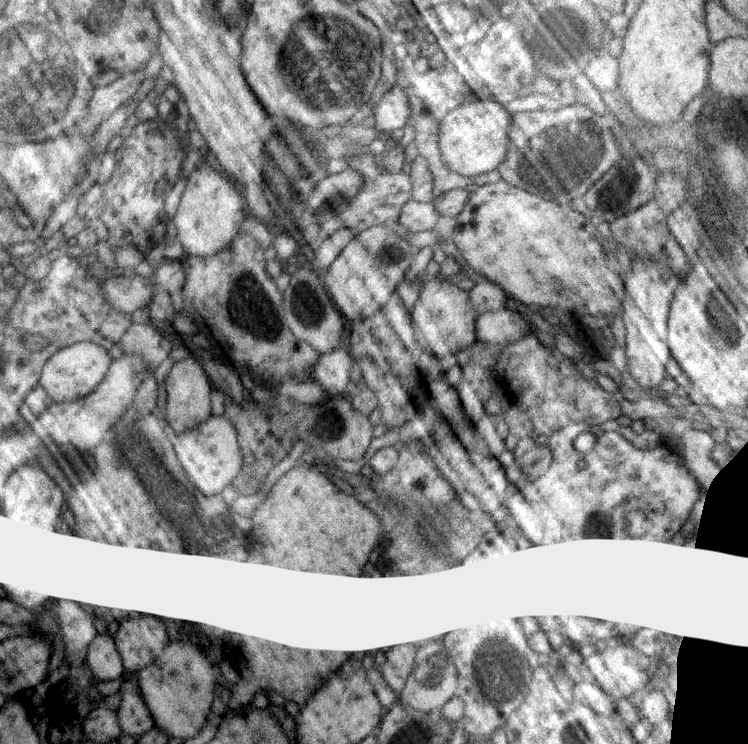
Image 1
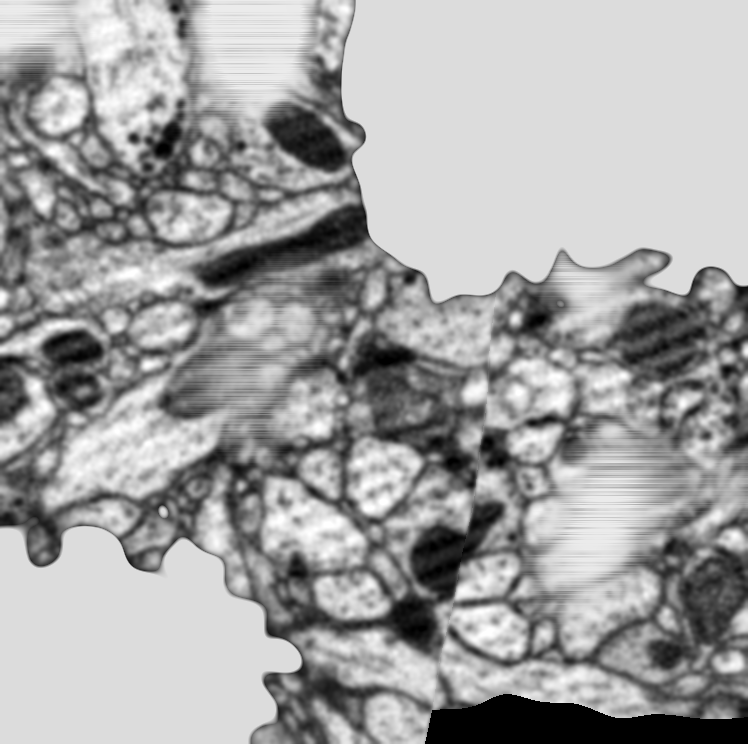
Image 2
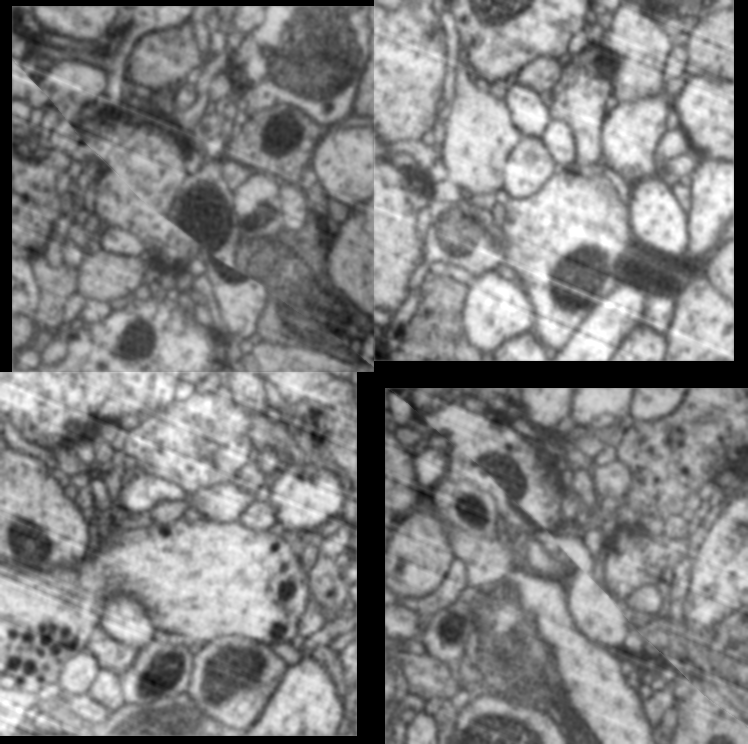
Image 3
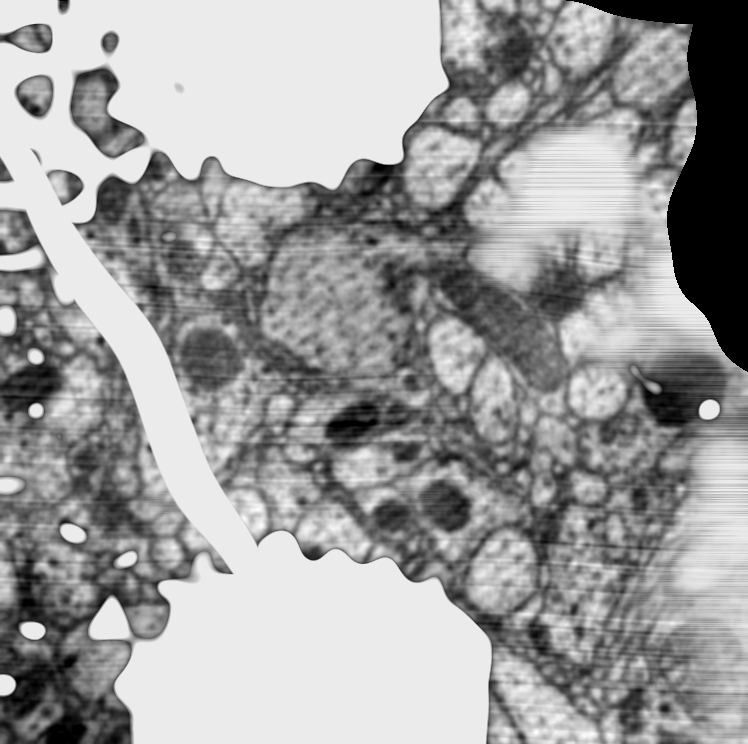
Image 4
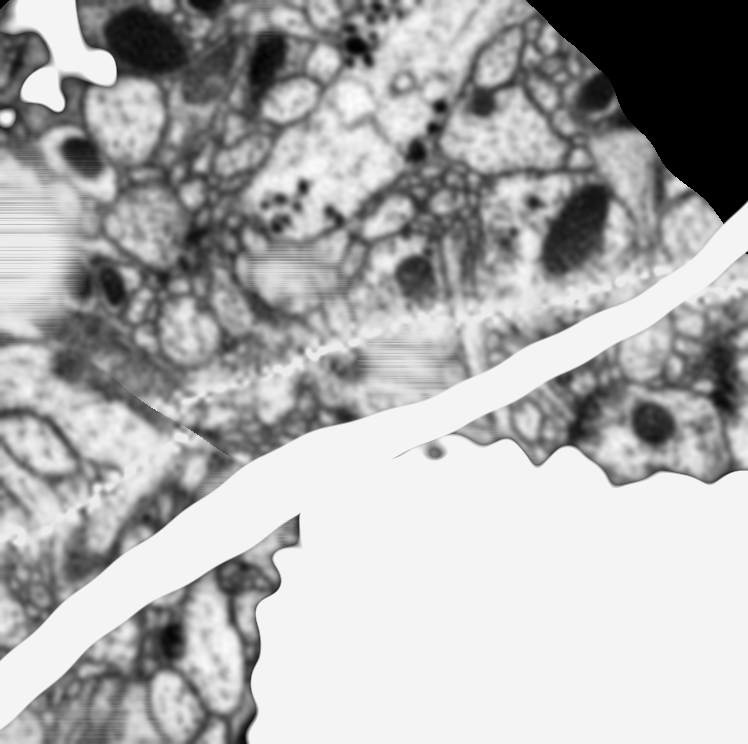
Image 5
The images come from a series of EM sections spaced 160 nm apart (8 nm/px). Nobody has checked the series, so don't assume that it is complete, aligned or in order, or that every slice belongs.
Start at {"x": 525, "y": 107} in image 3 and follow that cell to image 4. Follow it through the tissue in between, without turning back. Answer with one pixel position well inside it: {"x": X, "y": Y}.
{"x": 462, "y": 115}

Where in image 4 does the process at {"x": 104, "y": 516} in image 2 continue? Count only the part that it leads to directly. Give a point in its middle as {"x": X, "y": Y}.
{"x": 503, "y": 574}

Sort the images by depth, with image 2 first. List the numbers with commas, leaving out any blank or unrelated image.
2, 5, 3, 1, 4

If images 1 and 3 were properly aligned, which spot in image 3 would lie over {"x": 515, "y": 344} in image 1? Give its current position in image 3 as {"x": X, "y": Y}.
{"x": 234, "y": 480}

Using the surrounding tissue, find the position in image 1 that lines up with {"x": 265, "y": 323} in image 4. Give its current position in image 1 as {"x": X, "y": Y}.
{"x": 368, "y": 537}

